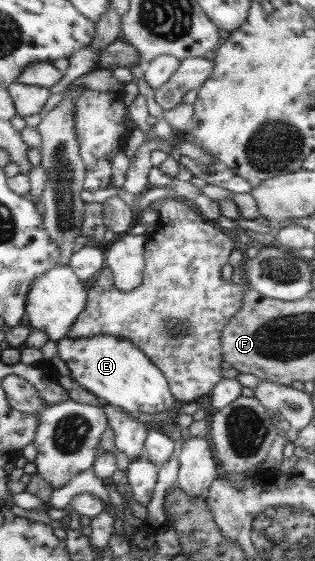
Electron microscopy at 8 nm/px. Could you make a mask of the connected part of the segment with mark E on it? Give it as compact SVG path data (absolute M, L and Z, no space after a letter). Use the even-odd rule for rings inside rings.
M110 334L89 338L61 338L57 356L65 361L75 385L96 395L102 402L122 408L125 412L157 414L178 405L170 393L165 375L133 341Z

